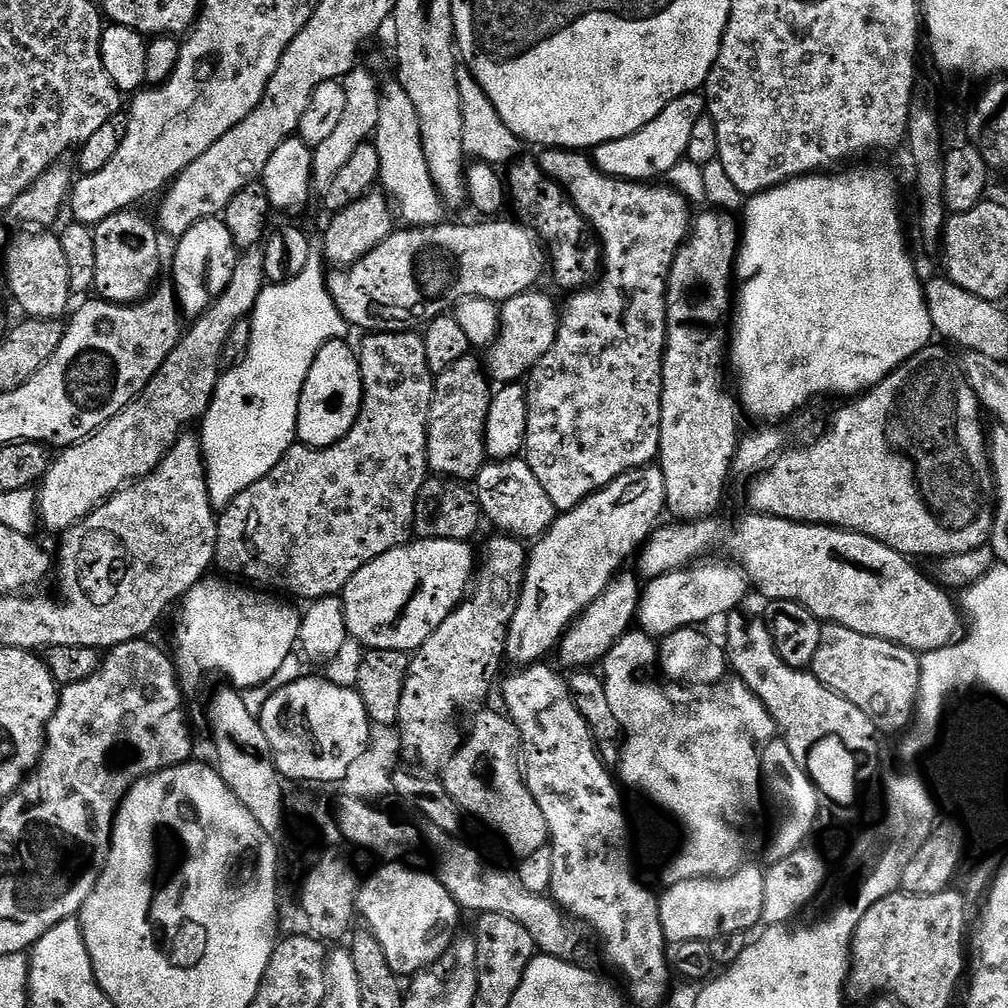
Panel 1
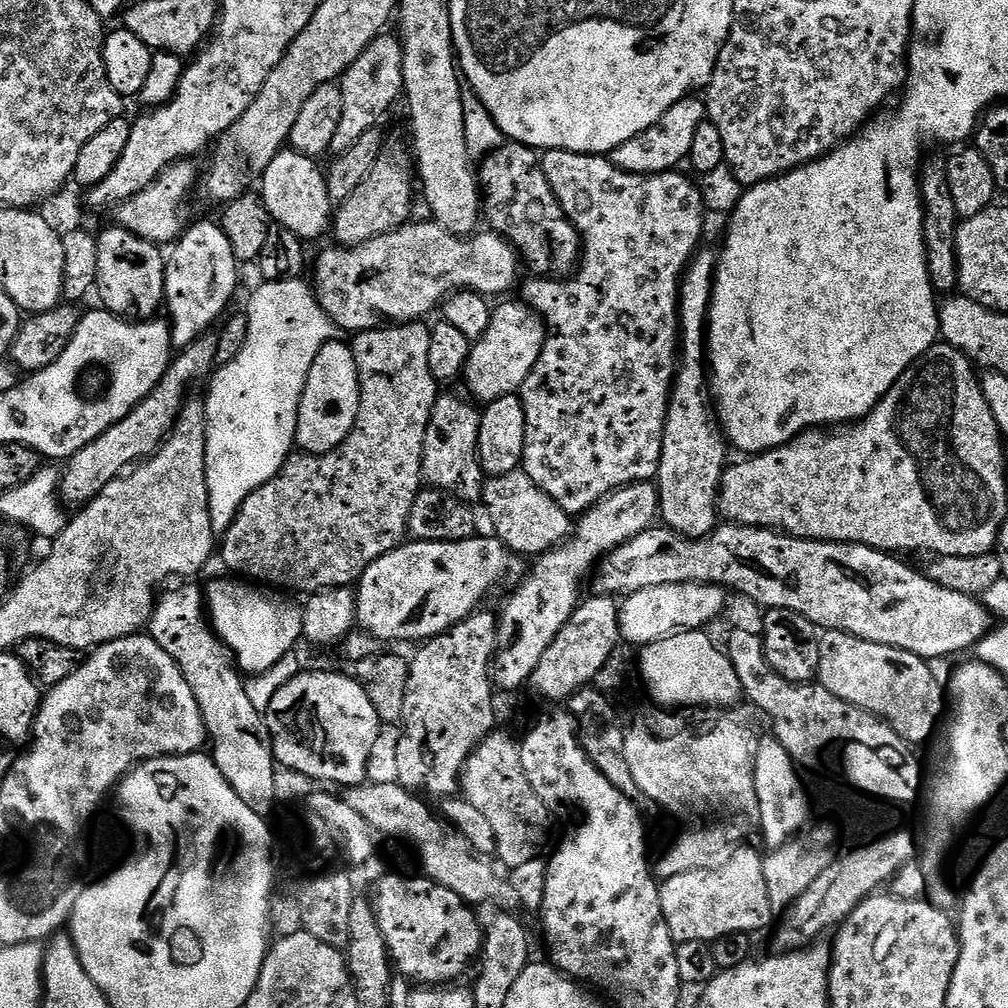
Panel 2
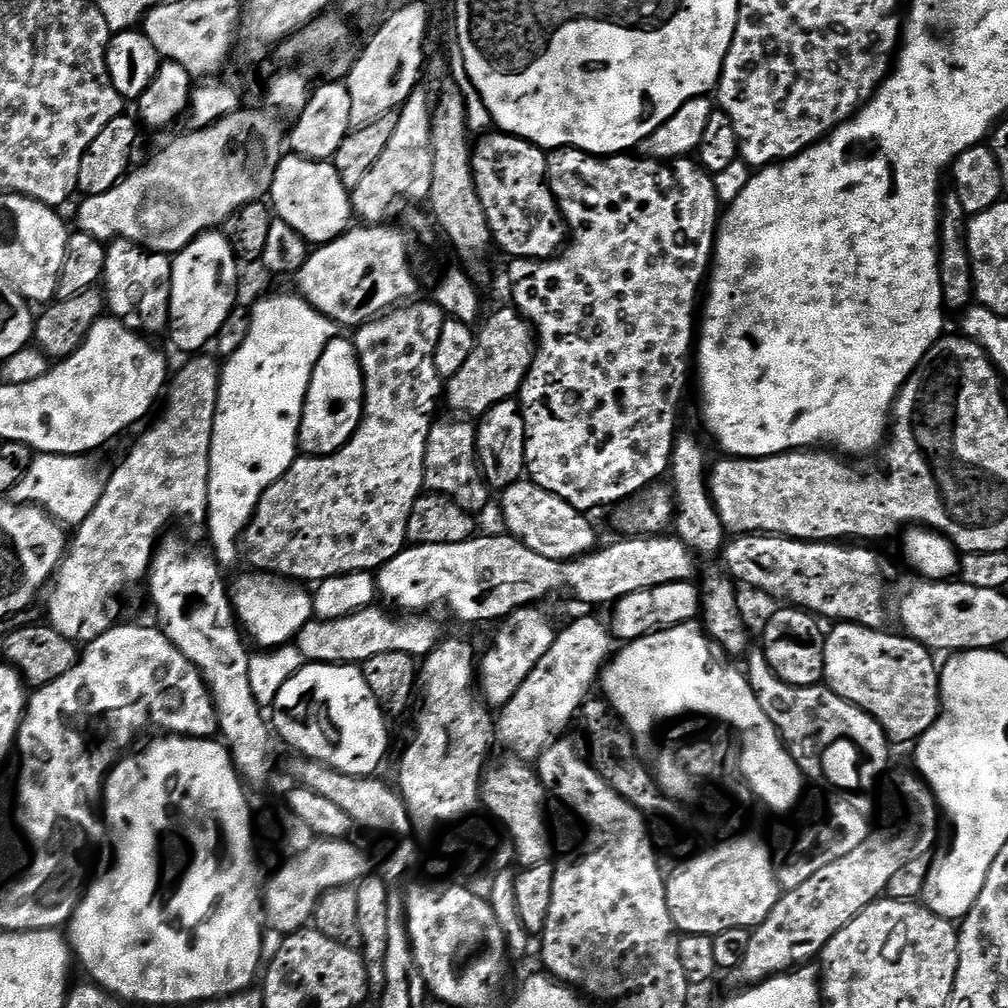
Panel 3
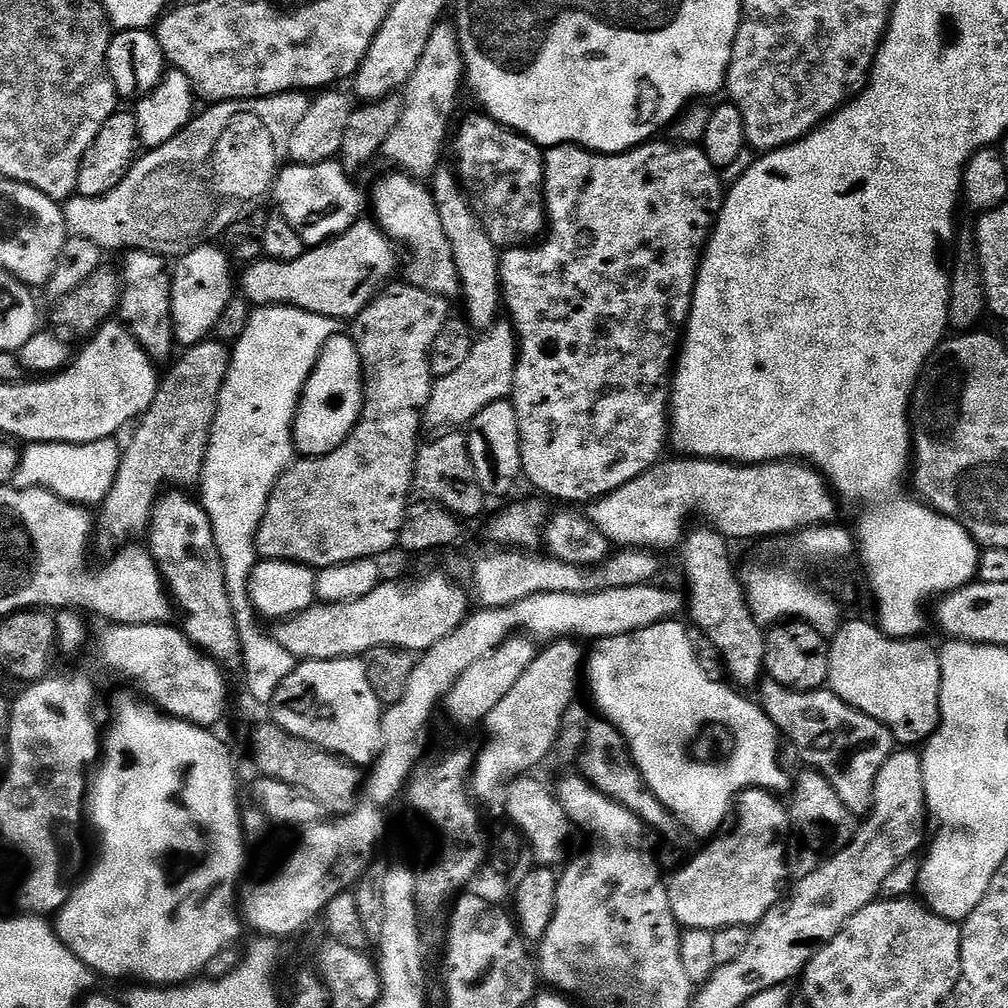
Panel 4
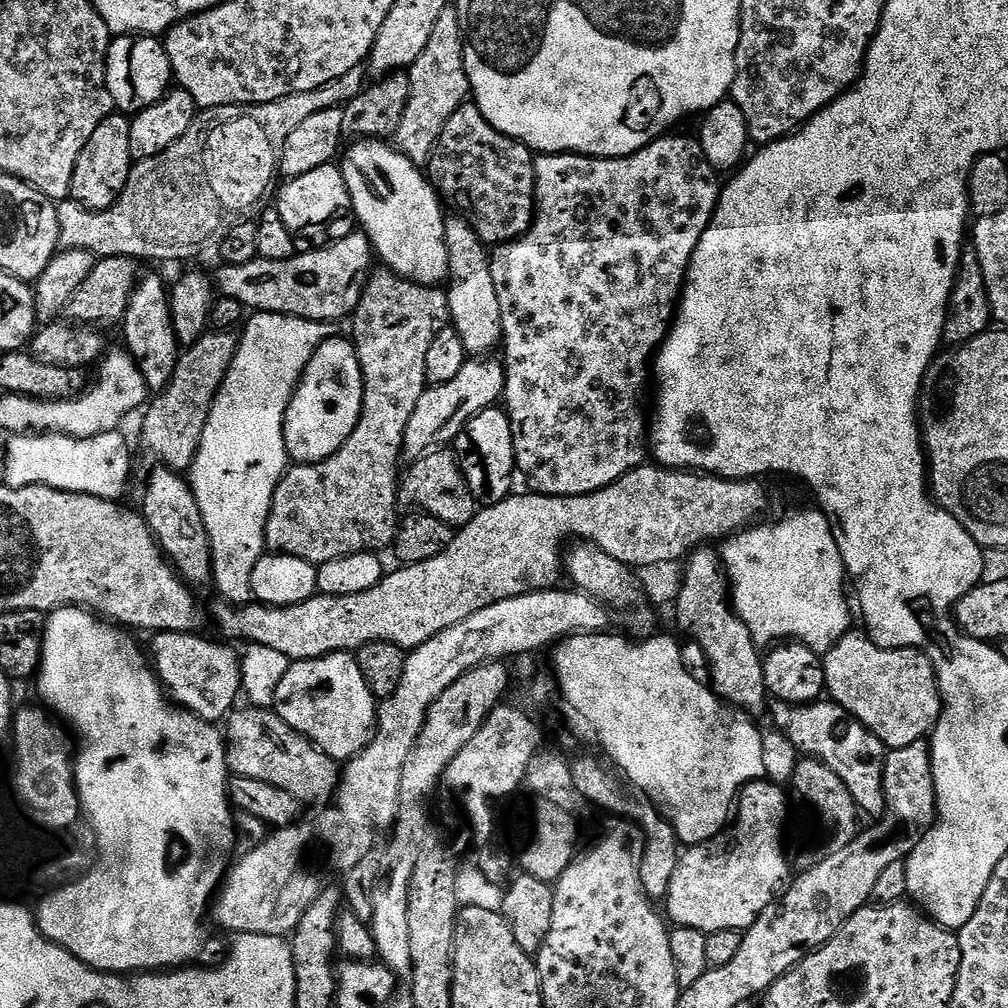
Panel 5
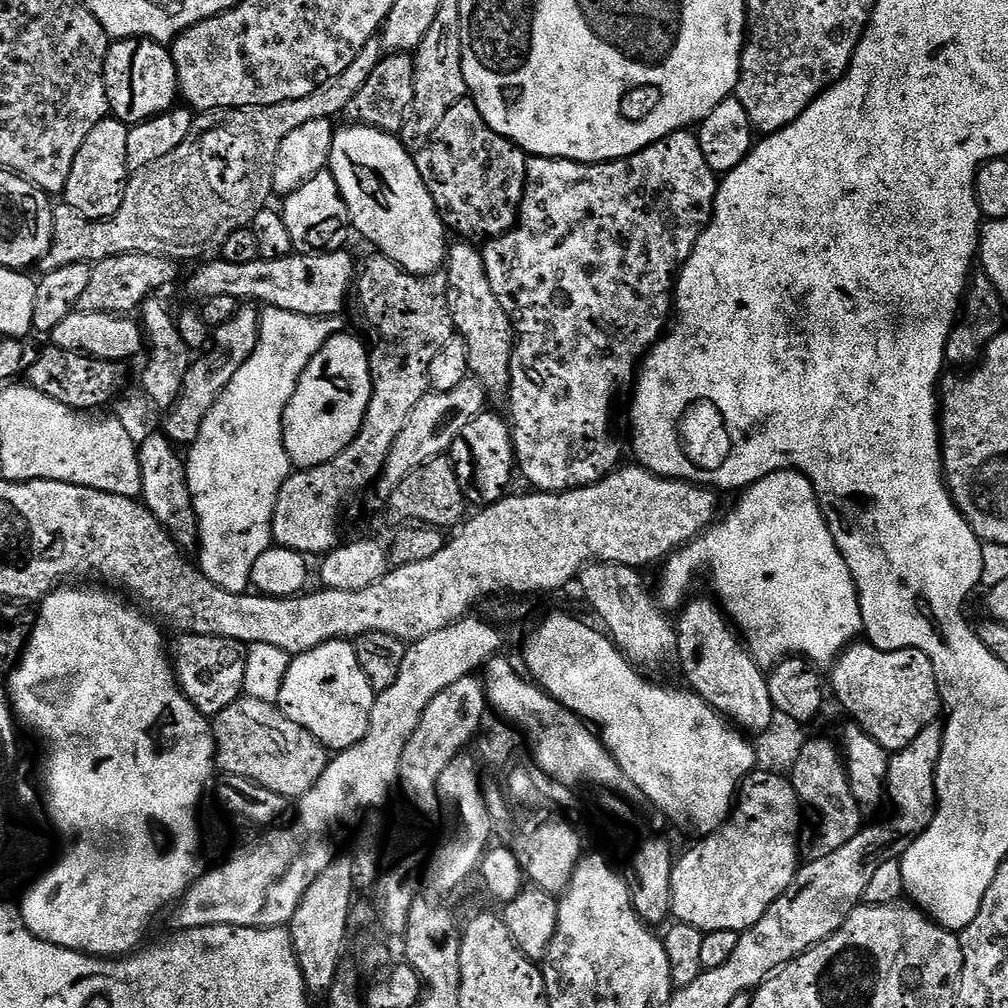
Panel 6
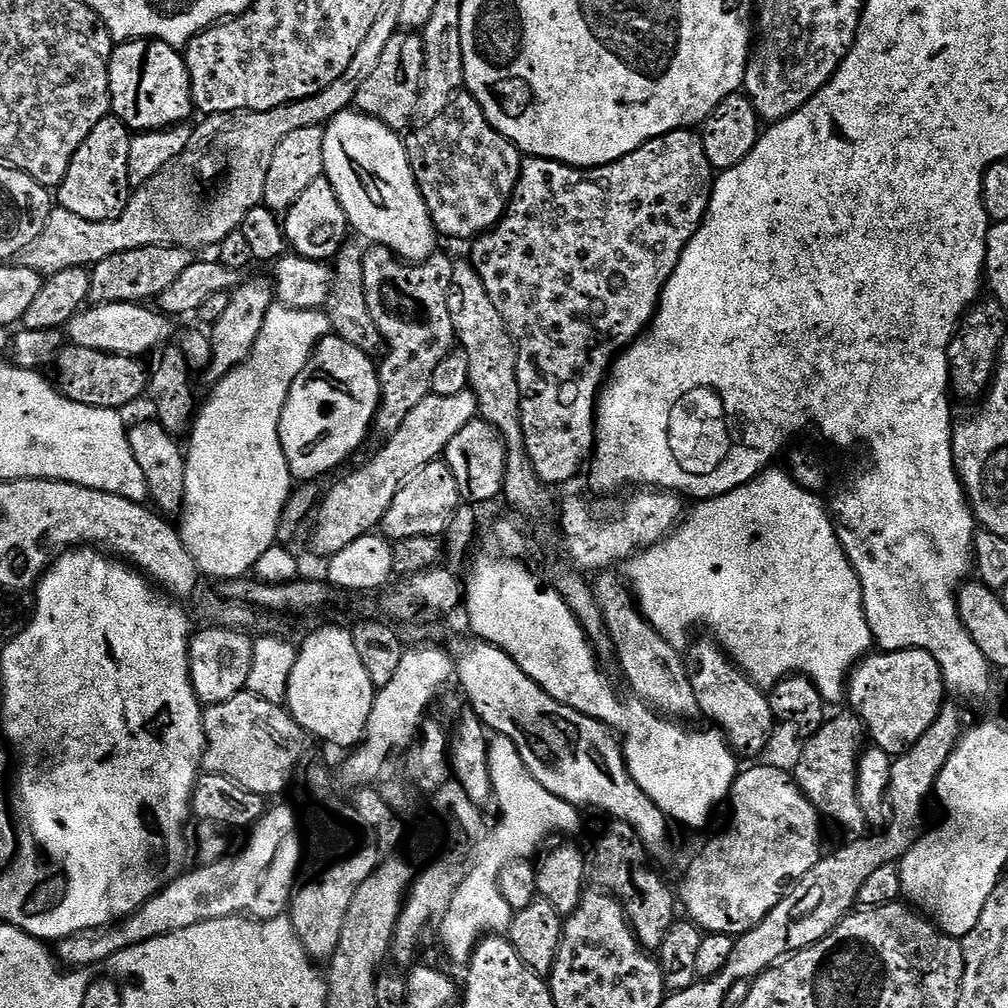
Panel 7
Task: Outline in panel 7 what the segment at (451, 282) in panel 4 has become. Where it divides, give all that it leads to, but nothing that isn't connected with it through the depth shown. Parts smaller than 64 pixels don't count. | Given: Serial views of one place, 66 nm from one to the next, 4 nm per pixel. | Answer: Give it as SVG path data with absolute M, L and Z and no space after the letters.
M353 109L339 112L324 128L324 176L330 186L334 186L338 202L342 202L349 227L364 236L362 238L365 241L370 240L368 242L373 245L388 248L409 263L420 263L437 251L438 233L413 176L407 145L403 137L392 128Z

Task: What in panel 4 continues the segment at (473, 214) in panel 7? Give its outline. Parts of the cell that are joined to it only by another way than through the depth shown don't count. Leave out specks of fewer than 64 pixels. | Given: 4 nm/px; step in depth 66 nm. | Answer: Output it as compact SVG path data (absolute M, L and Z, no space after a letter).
M479 114L480 116L468 116L460 124L460 129L455 129L454 138L456 134L456 141L451 141L450 152L456 155L456 164L454 163L454 171L459 179L460 187L464 189L467 197L472 202L472 209L476 211L477 216L480 217L482 226L490 234L490 242L496 244L497 249L507 250L510 248L519 248L521 246L528 246L537 238L543 237L546 232L546 213L544 211L544 152L539 144L533 144L532 141L526 137L519 135L507 128L503 124L499 124L487 114Z

